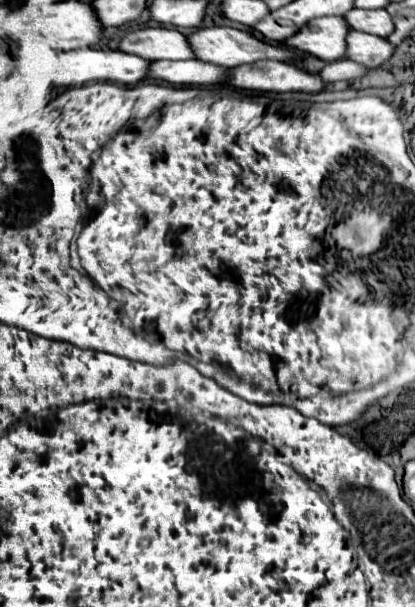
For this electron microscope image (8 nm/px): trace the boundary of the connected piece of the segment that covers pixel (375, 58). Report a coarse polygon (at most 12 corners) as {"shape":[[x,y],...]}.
{"shape":[[350,31],[346,57],[380,67],[394,45],[378,35]]}

